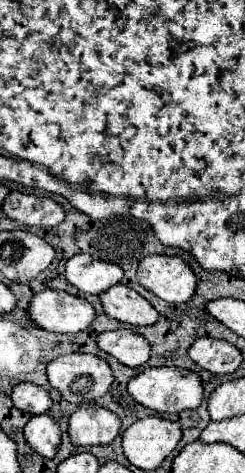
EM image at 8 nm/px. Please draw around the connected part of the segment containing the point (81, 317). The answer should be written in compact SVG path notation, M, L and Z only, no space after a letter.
M40 291L28 307L30 321L52 333L80 333L94 321L94 307L66 291Z

